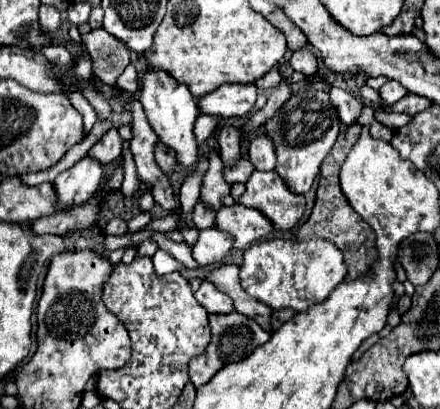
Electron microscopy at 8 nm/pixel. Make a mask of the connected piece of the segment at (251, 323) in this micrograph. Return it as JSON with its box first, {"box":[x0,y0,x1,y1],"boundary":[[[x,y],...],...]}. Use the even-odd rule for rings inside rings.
{"box":[189,311,271,387],"boundary":[[[237,311],[233,313],[225,313],[225,315],[209,315],[209,325],[211,325],[211,341],[205,349],[205,353],[201,357],[195,357],[193,361],[189,361],[189,375],[195,387],[205,385],[207,381],[211,381],[211,377],[223,369],[227,363],[239,361],[247,355],[251,355],[259,345],[267,343],[267,339],[271,337],[269,331],[265,331],[263,327],[259,327],[255,323],[255,319],[249,319],[245,315],[239,315]]]}

